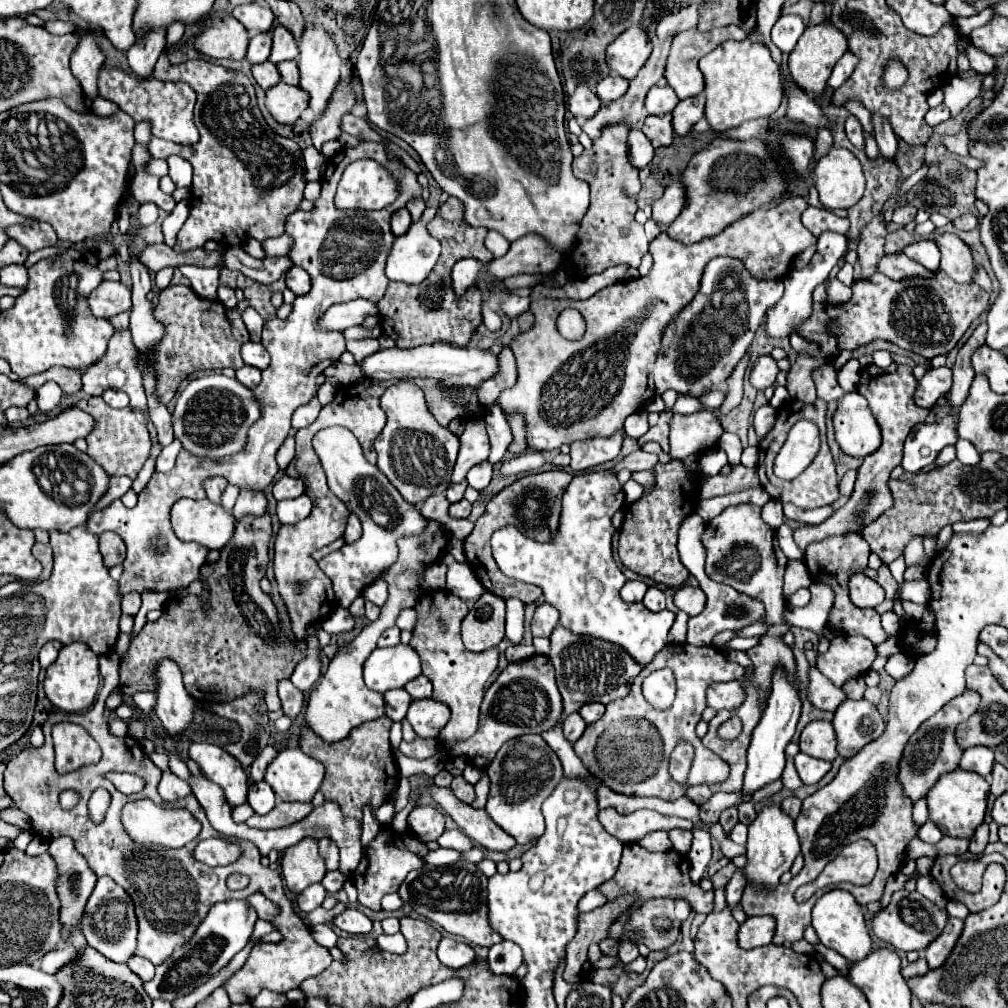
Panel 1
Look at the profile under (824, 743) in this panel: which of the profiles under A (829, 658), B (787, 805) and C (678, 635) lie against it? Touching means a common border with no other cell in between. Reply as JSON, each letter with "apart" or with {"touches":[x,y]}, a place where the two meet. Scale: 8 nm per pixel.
{"A":"apart","B":"apart","C":"apart"}

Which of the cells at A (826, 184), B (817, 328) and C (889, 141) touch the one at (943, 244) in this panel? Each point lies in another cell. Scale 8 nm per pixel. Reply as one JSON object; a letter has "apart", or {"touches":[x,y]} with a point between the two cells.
{"A":"apart","B":{"touches":[953,279]},"C":"apart"}

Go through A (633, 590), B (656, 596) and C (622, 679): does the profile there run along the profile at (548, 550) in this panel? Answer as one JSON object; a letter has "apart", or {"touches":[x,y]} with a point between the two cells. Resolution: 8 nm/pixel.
{"A":{"touches":[622,598]},"B":{"touches":[651,610]},"C":{"touches":[603,640]}}

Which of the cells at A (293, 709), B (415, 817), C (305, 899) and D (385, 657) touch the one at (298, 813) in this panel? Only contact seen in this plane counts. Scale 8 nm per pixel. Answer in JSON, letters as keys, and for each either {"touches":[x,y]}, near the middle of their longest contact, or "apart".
{"A":"apart","B":"apart","C":"apart","D":"apart"}

